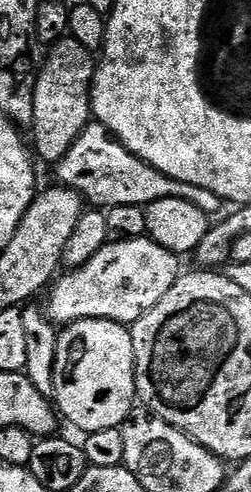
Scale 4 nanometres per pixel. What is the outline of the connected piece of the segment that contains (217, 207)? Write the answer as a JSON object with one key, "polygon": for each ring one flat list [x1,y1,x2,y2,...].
{"polygon":[[98,123,86,125,79,138,69,147,69,151,54,166,55,177,64,189,72,189,83,198,84,202,102,207,104,210,122,205,148,206,157,203,157,199,185,199,185,203,193,203,200,211,205,211,208,219,222,214,225,202,213,191,205,191,205,187,193,187,193,183,181,183,145,163,115,140,106,127]]}

